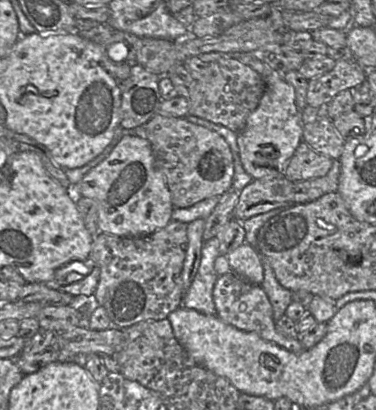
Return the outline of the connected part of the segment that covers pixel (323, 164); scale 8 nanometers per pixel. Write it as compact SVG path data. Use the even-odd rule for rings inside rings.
M302 141L288 161L283 174L291 182L325 177L333 161L330 157L315 152Z

